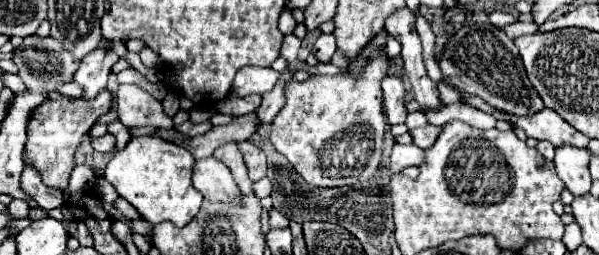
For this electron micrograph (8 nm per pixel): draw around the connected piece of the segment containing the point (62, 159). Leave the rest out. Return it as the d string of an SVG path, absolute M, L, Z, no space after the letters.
M102 90L96 98L82 98L82 100L72 100L64 94L60 94L56 100L44 102L44 106L38 106L32 110L32 118L28 120L28 140L24 146L24 162L34 166L46 186L66 190L70 172L74 168L74 152L82 140L94 126L94 122L110 112L112 108L112 92Z

